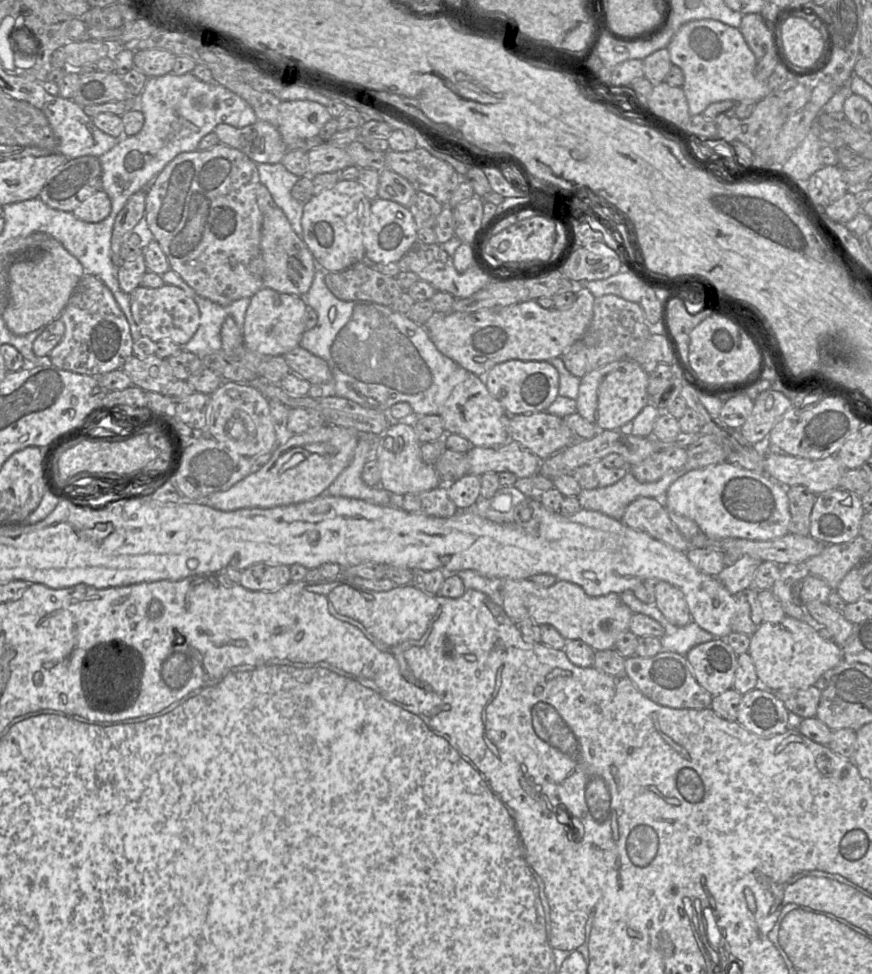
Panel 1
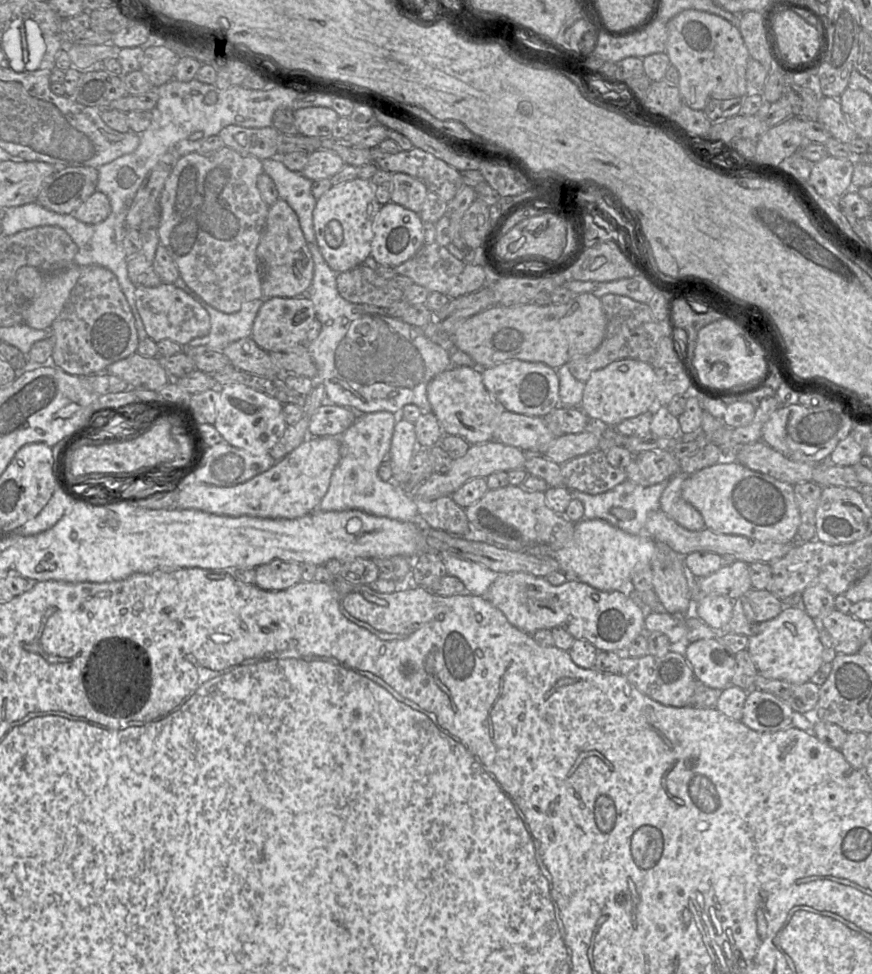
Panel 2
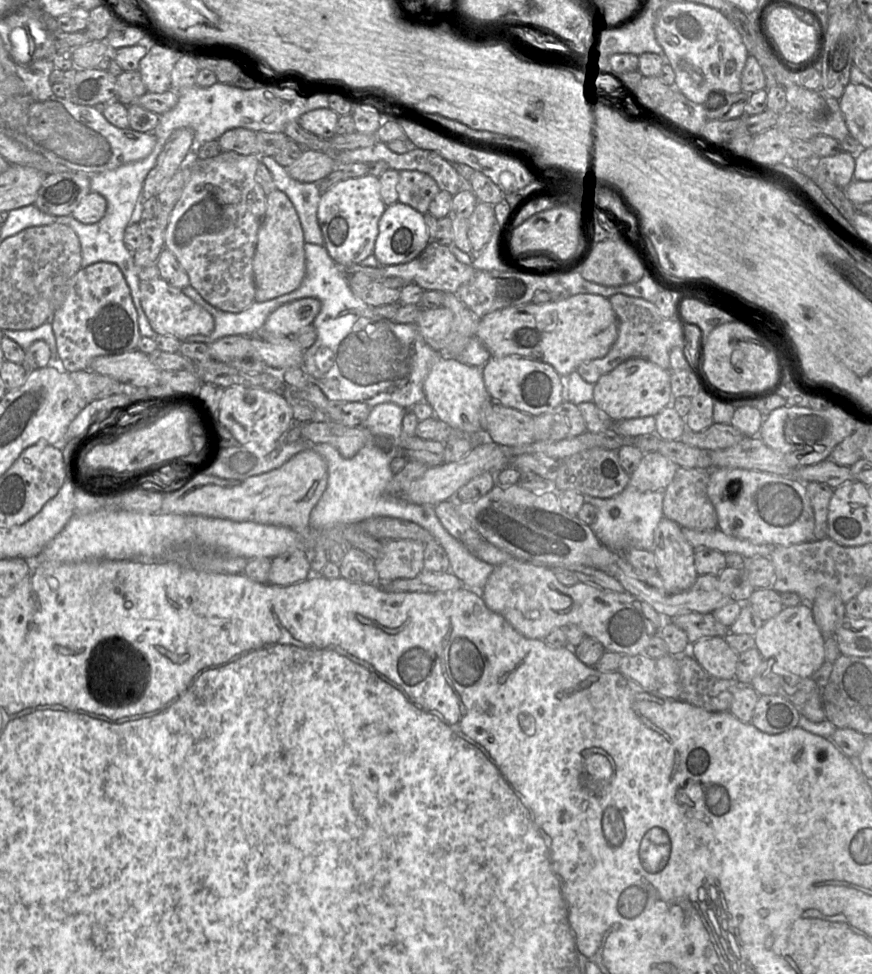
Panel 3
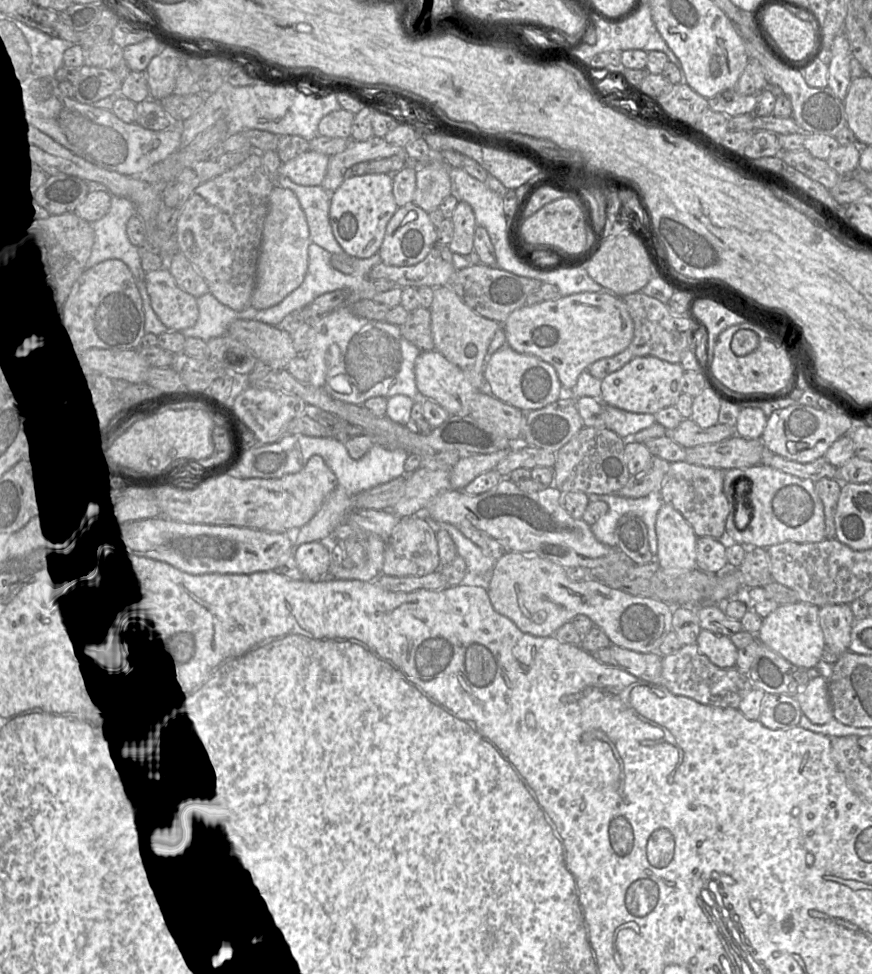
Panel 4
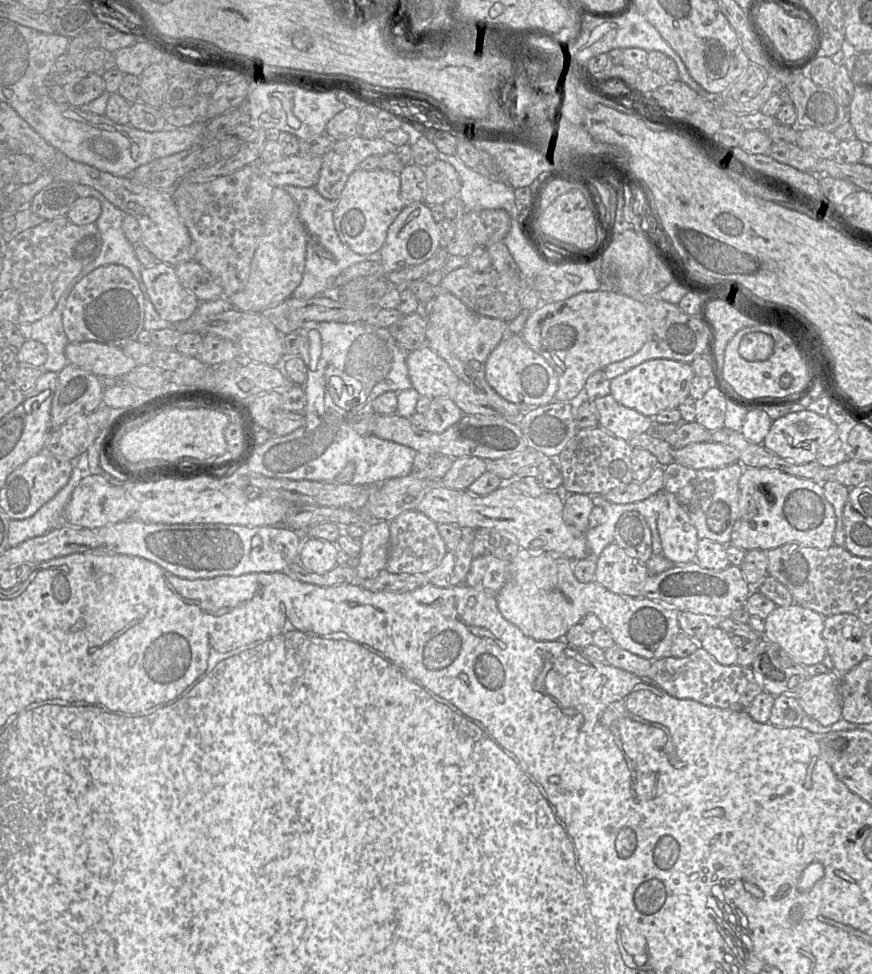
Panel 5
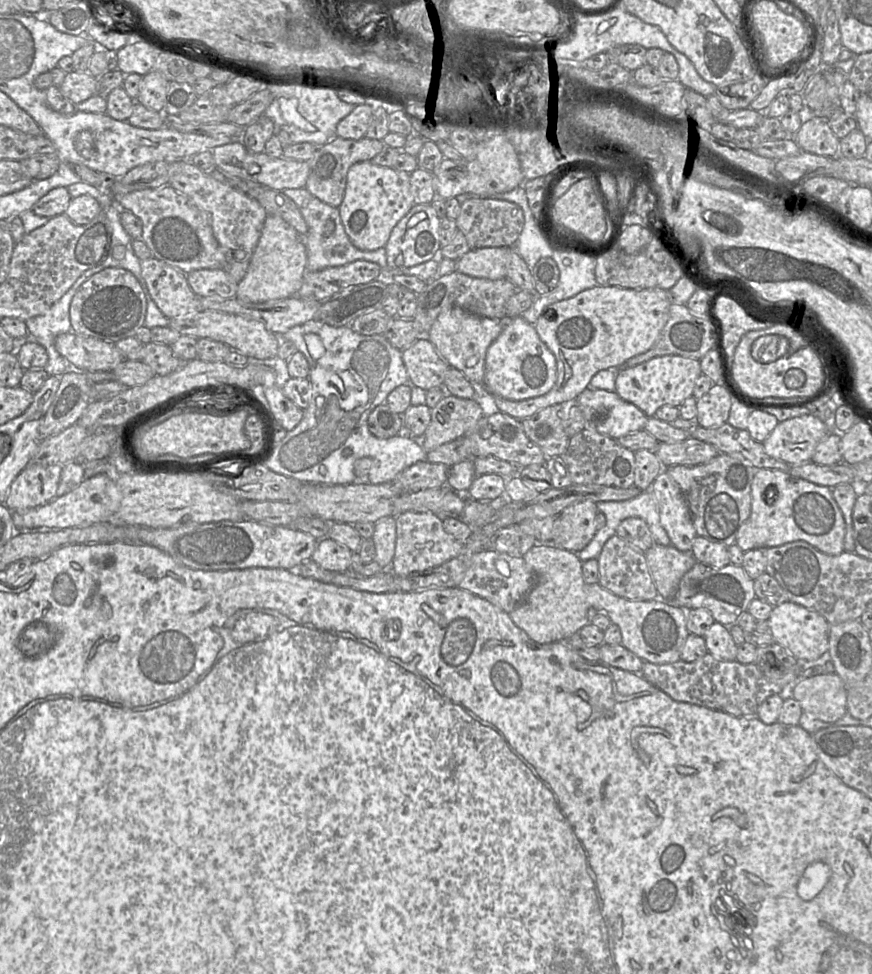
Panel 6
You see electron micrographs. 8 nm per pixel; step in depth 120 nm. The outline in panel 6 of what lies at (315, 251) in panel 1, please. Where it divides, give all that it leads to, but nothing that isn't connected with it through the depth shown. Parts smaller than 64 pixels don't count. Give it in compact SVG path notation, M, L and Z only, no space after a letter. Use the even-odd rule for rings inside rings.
M362 161L349 169L339 210L345 232L353 245L362 251L374 251L386 246L393 228L414 205L410 173Z

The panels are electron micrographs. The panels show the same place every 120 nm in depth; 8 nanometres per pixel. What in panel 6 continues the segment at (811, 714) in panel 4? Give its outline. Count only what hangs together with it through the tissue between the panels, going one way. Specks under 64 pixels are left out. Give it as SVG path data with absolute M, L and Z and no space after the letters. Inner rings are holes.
M835 672L797 680L788 694L800 703L803 711L824 722L834 723L847 713L847 686Z

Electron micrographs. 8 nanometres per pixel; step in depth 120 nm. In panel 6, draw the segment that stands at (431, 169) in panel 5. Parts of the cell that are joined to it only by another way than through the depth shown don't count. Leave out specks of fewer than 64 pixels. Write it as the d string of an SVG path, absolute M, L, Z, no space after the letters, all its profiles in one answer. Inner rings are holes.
M497 135L480 141L476 146L476 158L459 160L444 158L432 171L436 198L450 199L467 193L472 197L490 198L511 191L524 183L524 175L515 148L505 135Z

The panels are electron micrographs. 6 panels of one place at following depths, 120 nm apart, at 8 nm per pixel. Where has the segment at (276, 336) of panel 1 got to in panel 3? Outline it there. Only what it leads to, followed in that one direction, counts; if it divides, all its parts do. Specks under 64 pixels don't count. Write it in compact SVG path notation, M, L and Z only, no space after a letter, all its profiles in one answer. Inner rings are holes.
M302 298L286 303L274 310L265 321L263 329L281 336L294 336L311 325L321 310L321 301Z

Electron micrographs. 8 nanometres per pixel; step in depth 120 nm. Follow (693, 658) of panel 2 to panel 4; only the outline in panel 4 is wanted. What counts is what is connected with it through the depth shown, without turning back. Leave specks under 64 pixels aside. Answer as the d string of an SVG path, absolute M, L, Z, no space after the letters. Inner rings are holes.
M702 629L696 644L700 653L707 656L716 666L723 669L736 666L738 648L729 636Z

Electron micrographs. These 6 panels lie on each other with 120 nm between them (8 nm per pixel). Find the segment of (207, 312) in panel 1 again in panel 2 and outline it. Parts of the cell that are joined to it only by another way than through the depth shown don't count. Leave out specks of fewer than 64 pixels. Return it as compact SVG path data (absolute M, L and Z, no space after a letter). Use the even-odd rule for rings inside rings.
M180 276L173 284L197 301L208 312L210 318L209 332L205 336L190 340L187 346L195 347L204 345L214 350L222 351L228 344L251 336L254 319L264 299L244 302L237 312L224 313L206 303L186 285Z

